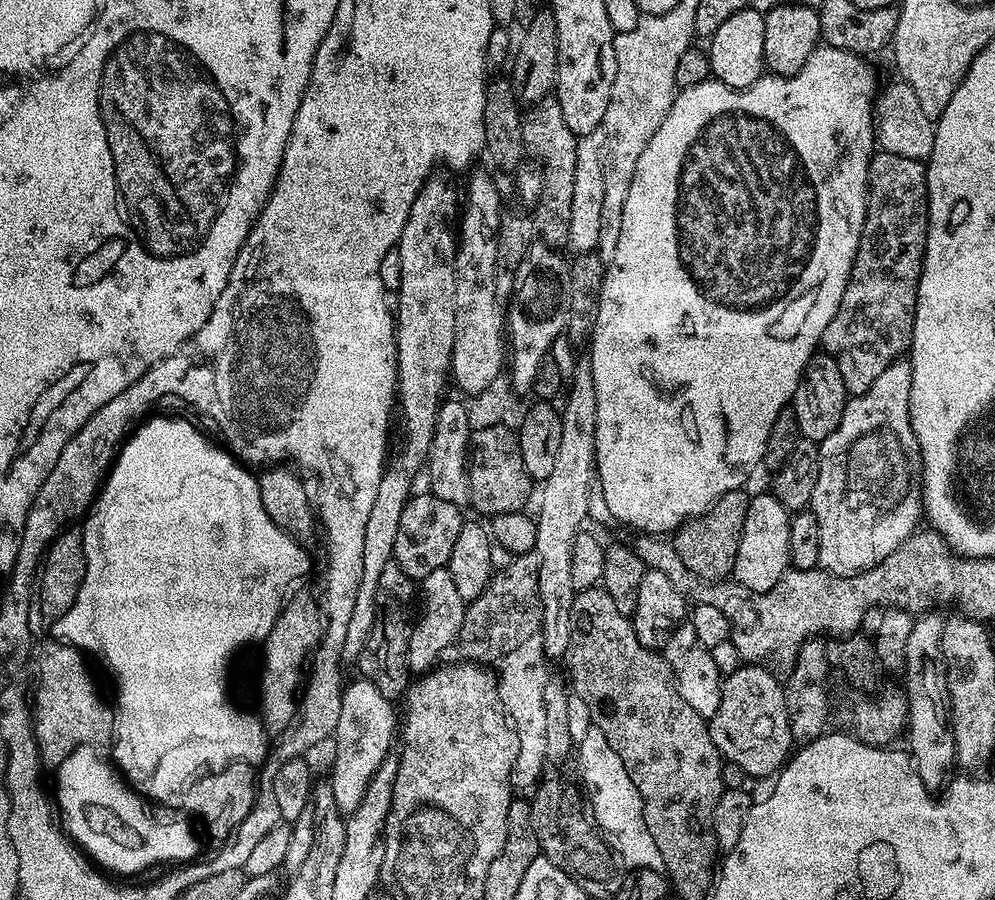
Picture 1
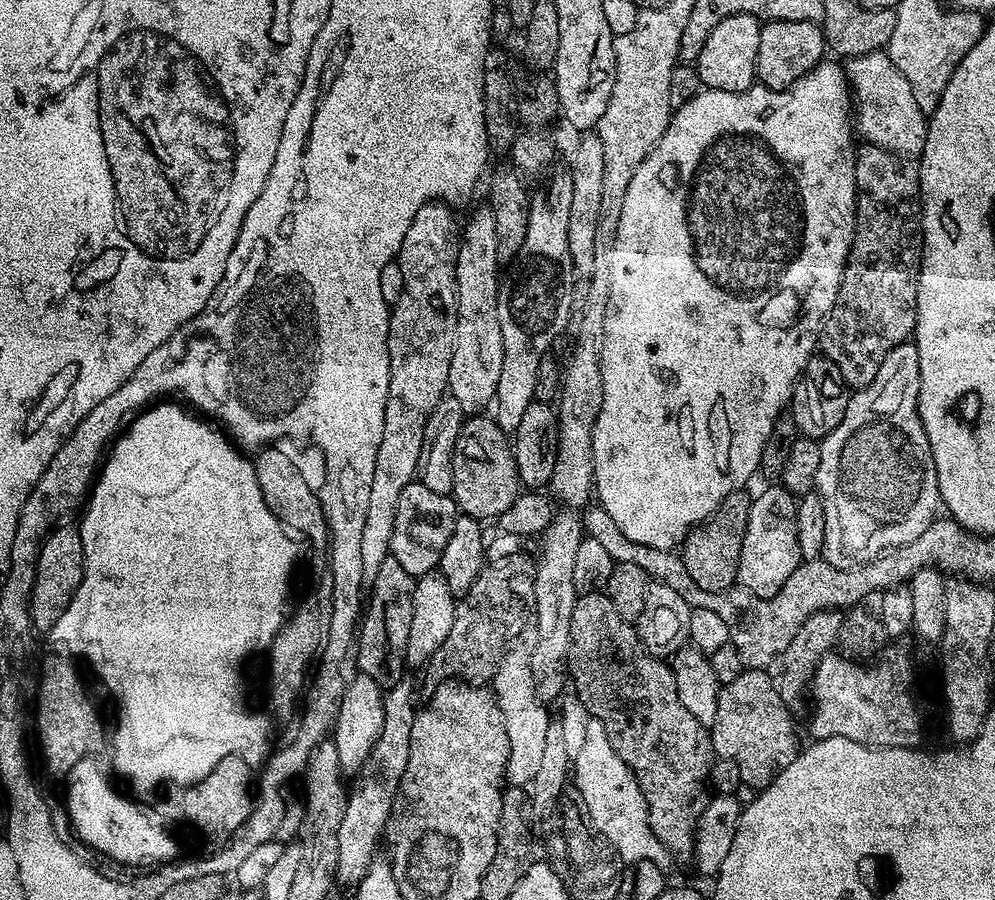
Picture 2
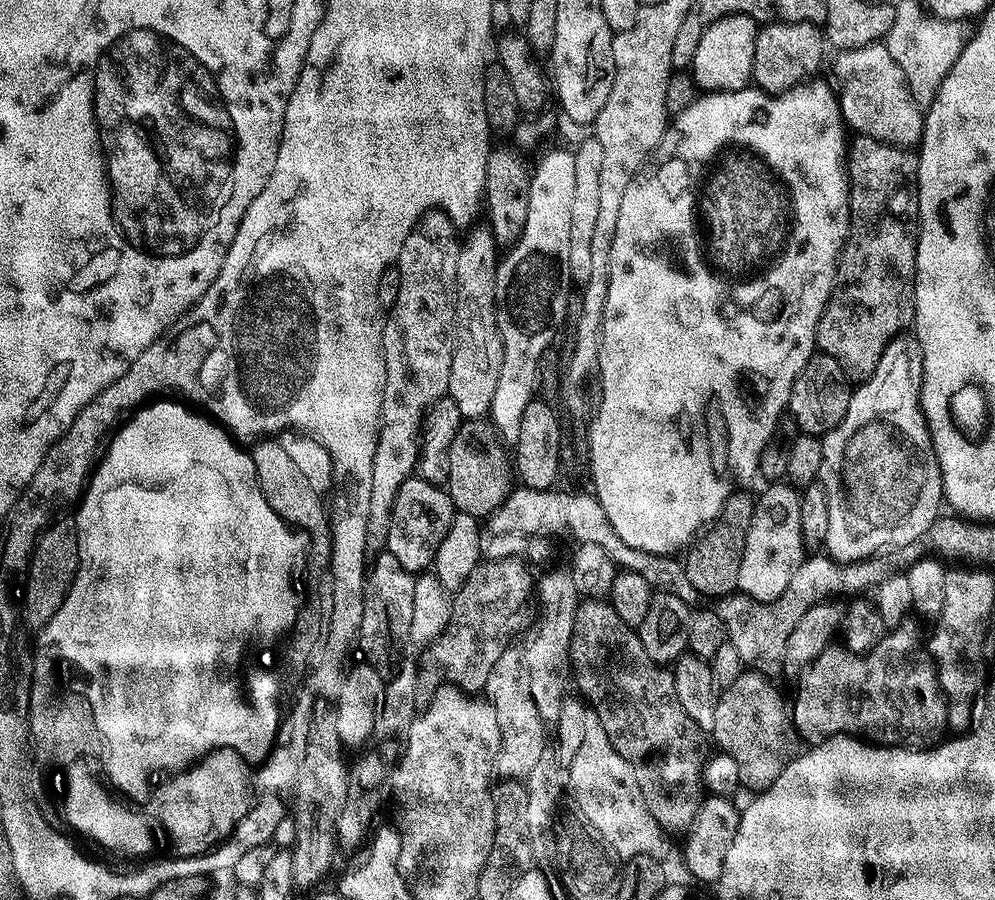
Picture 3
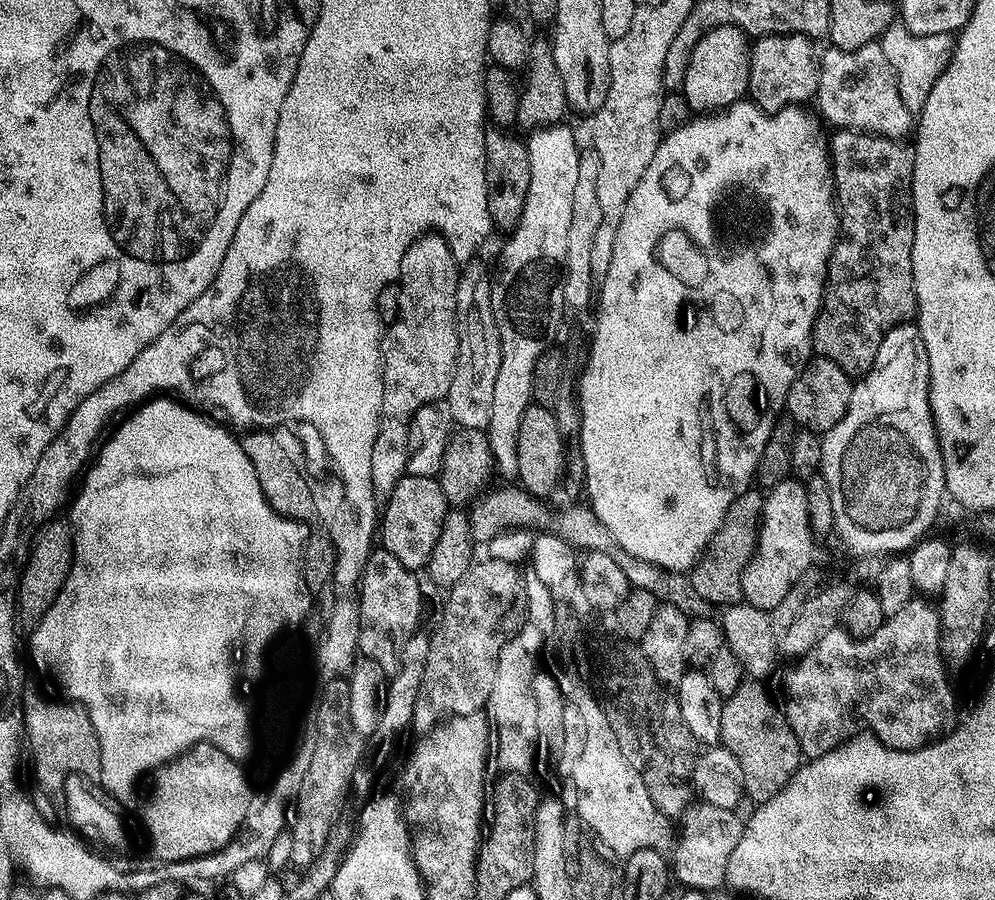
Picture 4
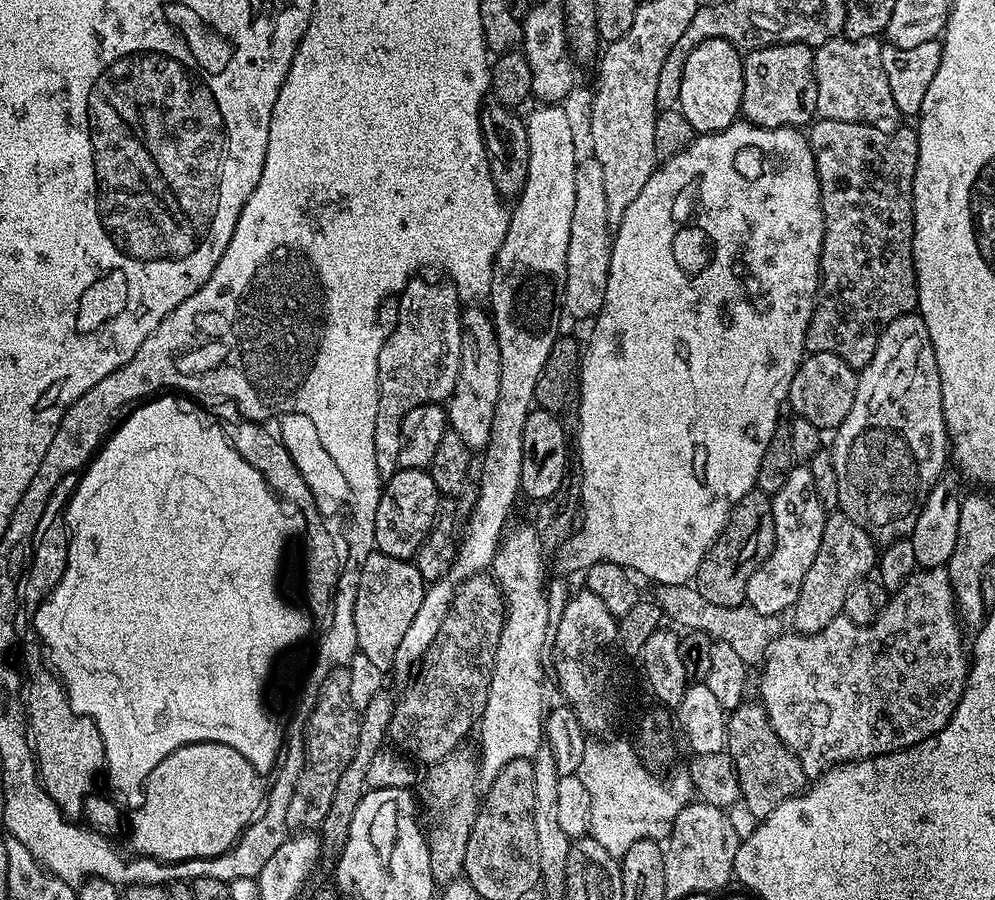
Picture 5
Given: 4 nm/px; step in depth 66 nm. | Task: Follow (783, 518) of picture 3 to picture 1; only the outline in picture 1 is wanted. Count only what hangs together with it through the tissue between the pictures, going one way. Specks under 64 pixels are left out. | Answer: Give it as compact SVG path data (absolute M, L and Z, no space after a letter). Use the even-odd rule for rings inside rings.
M765 494L765 496L753 495L748 501L746 510L746 522L742 522L742 538L738 542L738 554L734 558L731 579L737 584L741 584L748 592L769 592L782 578L782 574L788 571L790 565L790 522L792 516L789 509L784 508L778 502L776 496Z

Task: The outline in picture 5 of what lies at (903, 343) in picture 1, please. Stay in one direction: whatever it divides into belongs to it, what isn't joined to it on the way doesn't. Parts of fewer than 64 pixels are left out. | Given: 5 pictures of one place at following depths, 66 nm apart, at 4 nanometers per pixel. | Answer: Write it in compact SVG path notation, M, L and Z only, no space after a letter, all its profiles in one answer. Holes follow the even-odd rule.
M817 119L807 129L808 143L812 146L812 153L816 159L816 177L820 183L820 205L824 215L824 241L820 251L820 286L816 289L816 308L806 330L804 347L809 353L825 352L838 354L842 362L846 362L857 370L865 368L874 358L874 350L878 346L884 328L894 322L899 316L906 316L917 311L918 290L916 289L916 263L912 257L912 239L914 238L914 214L912 213L912 183L918 166L918 132L915 127L896 128L887 132L887 127L875 124L858 123L852 121L834 121Z

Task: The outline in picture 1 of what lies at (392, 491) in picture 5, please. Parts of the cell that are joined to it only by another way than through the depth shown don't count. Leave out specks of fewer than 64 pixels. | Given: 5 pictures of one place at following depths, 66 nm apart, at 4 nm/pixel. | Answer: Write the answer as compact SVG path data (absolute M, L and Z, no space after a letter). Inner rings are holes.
M431 494L416 495L409 495L402 518L398 518L398 535L394 537L392 558L412 581L421 582L431 571L447 568L458 530L462 530L466 520L460 517L461 505L442 502L442 498Z

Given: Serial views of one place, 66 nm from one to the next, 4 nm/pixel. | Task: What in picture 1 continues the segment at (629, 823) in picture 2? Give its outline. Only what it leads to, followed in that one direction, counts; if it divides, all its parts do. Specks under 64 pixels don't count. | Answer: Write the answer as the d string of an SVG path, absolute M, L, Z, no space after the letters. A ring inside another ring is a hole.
M595 726L586 730L588 740L582 738L578 742L578 756L580 752L580 776L584 779L583 791L590 805L592 817L596 820L596 827L605 833L612 832L615 851L628 870L645 868L655 872L664 872L662 850L658 850L650 830L646 826L646 818L642 810L642 798L626 770L622 766L622 758L606 742L606 734ZM616 839L616 840L615 840Z

